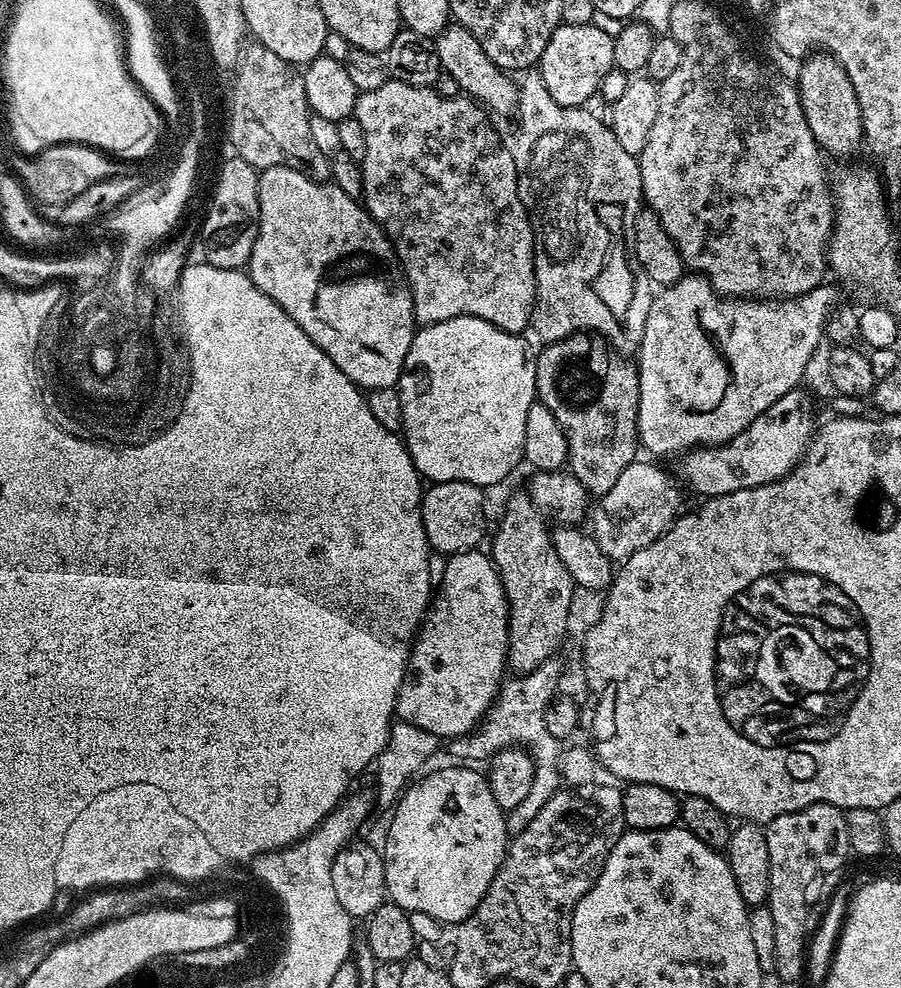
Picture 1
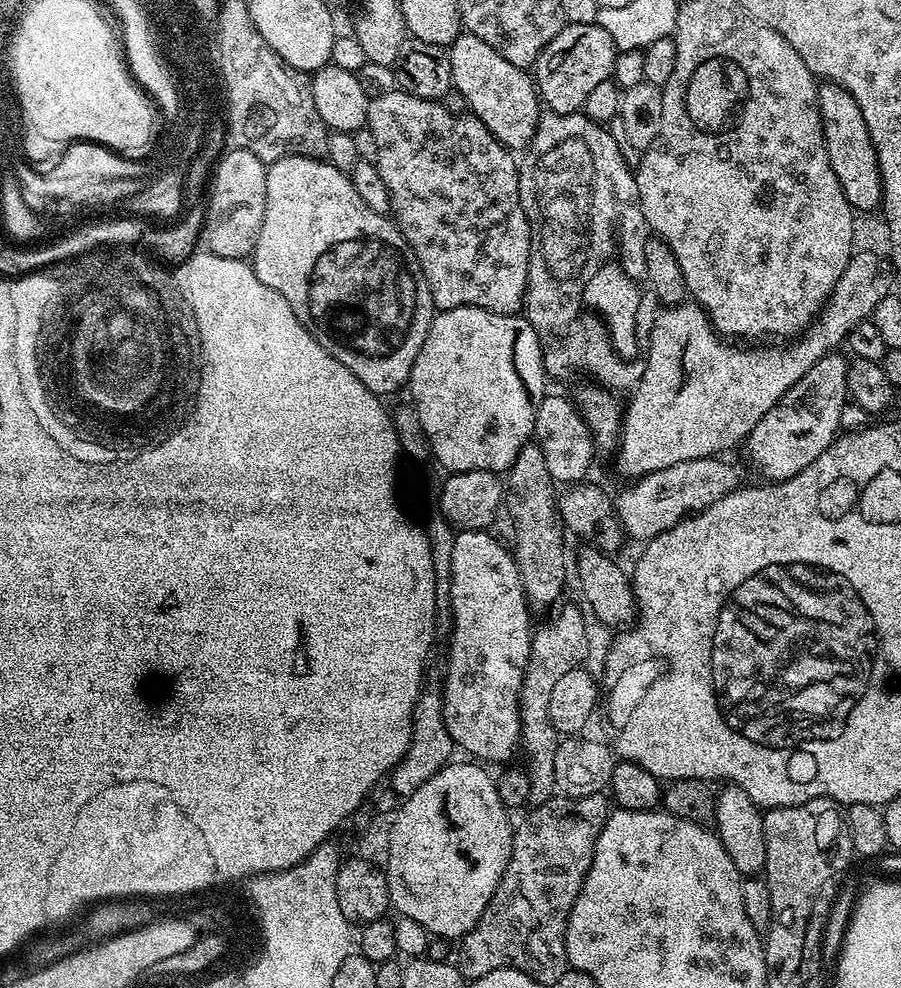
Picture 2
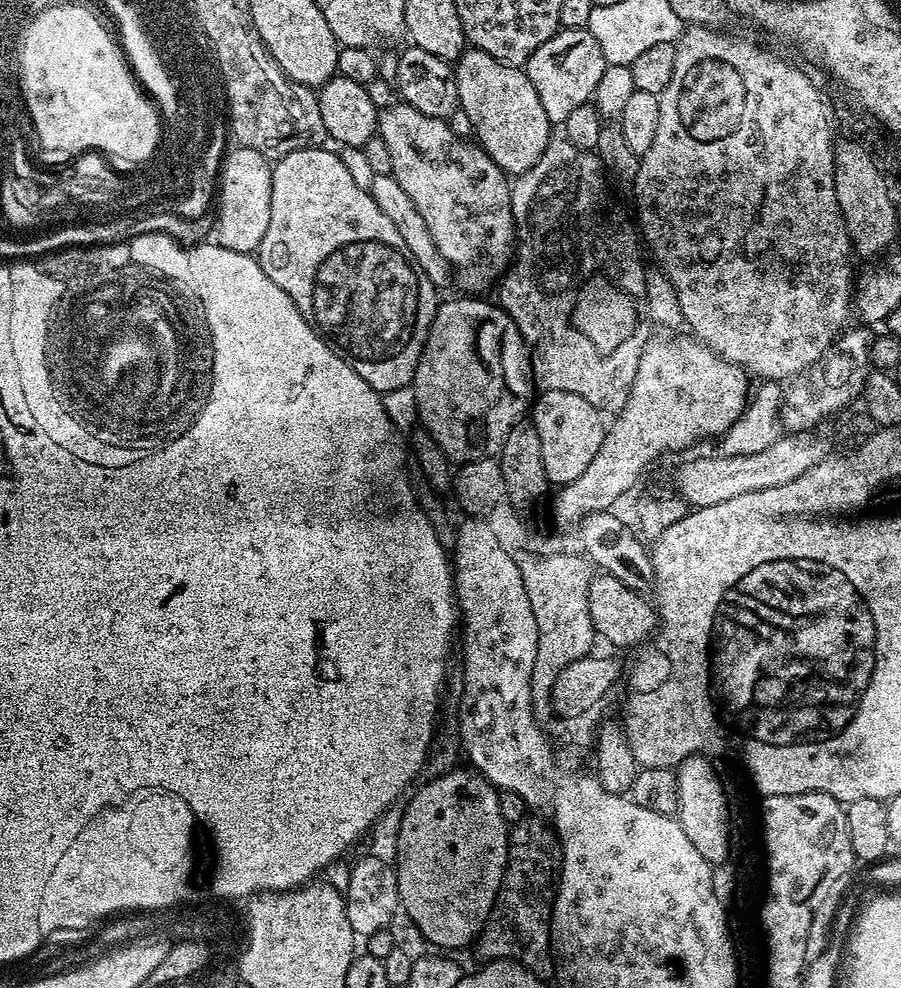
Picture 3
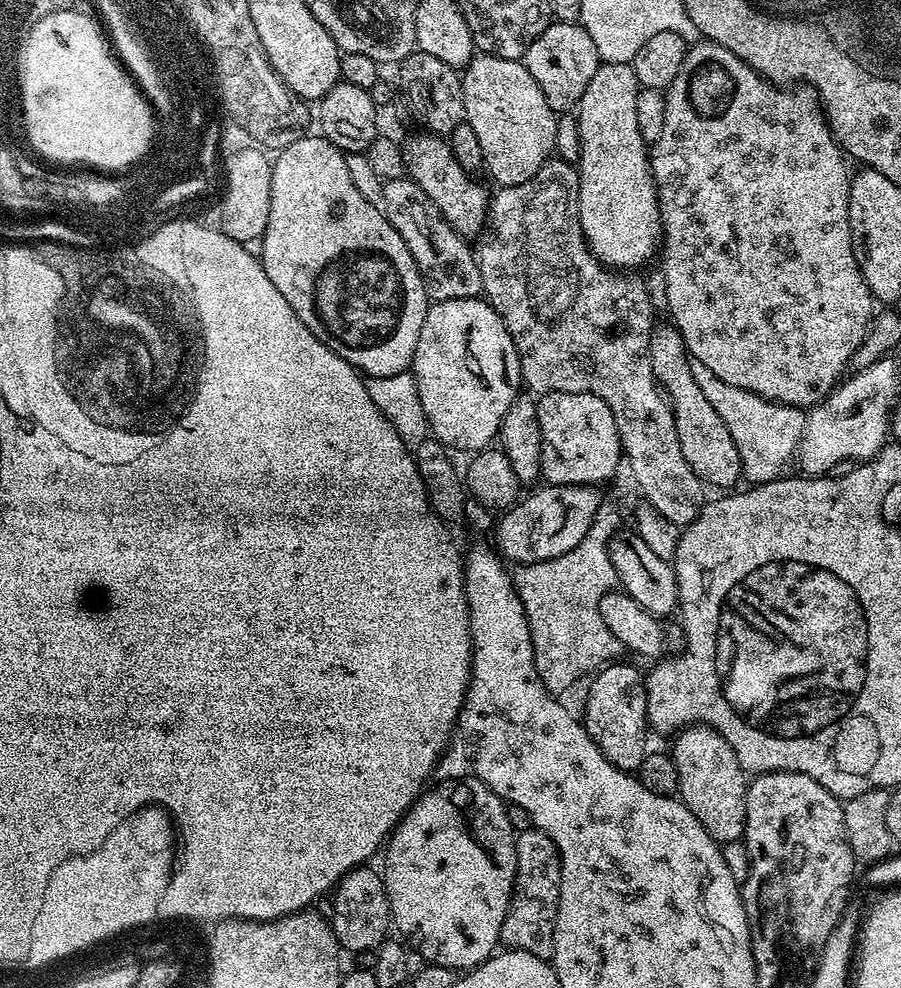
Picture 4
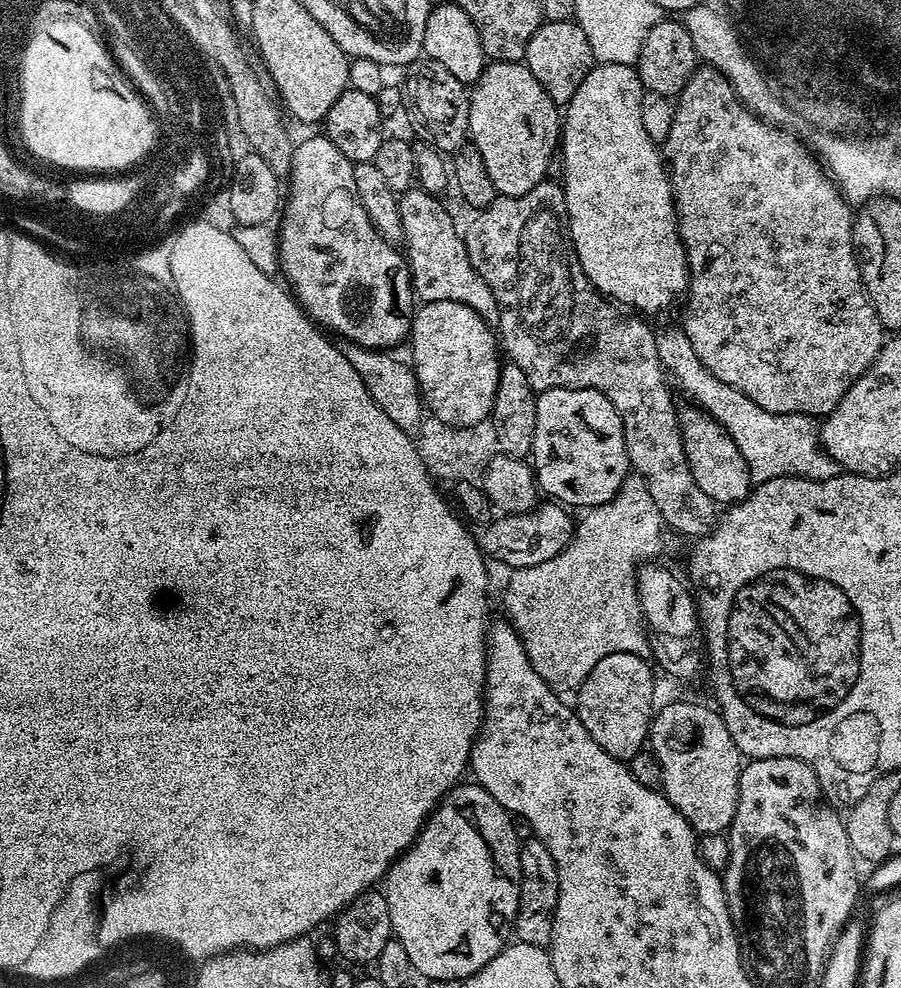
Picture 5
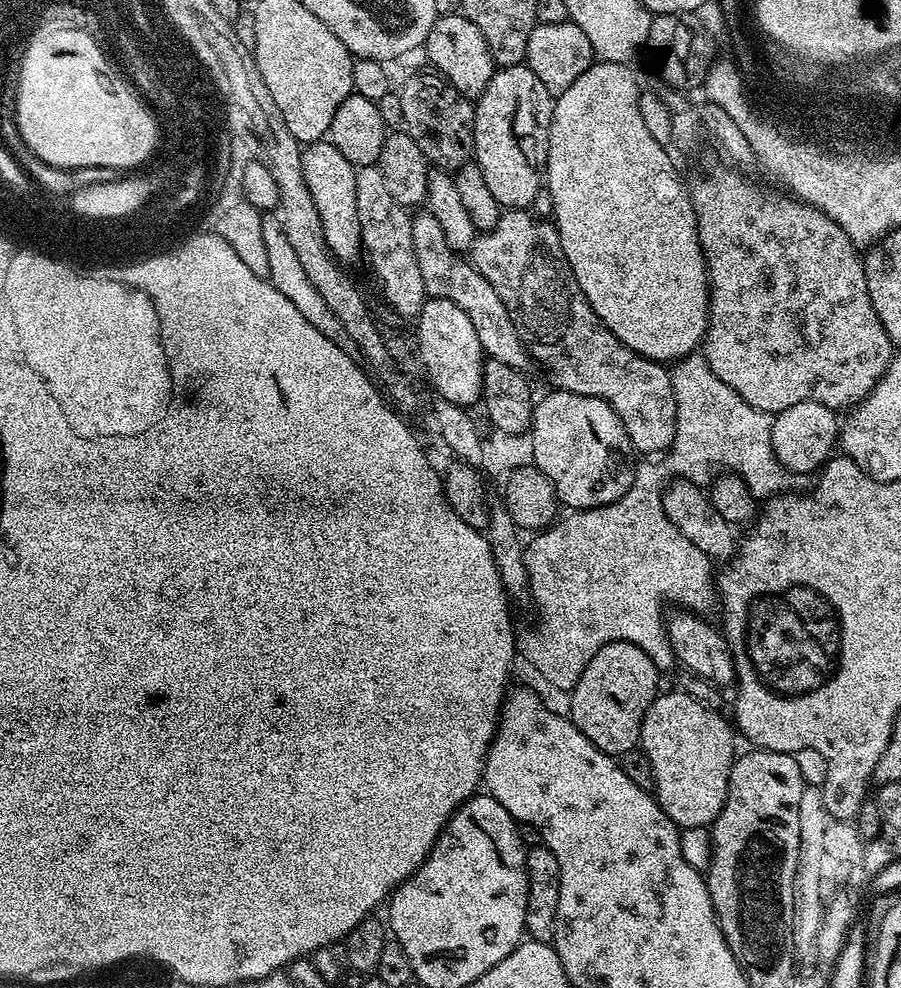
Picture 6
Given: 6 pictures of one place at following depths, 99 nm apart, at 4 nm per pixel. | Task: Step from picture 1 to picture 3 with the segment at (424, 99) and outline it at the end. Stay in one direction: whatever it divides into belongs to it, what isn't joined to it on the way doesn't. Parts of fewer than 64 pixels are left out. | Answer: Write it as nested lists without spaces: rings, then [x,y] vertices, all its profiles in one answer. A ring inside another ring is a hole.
[[[395,102],[383,109],[378,116],[378,135],[382,138],[382,142],[386,142],[386,150],[390,150],[390,173],[398,182],[398,186],[402,186],[402,190],[406,190],[414,201],[414,206],[418,206],[418,214],[422,214],[422,218],[426,218],[426,227],[430,230],[430,238],[434,238],[434,246],[438,246],[438,250],[442,254],[442,258],[446,258],[446,262],[451,264],[454,269],[454,280],[457,285],[461,284],[468,294],[484,294],[488,287],[495,285],[511,269],[514,263],[514,253],[516,250],[516,223],[514,222],[514,214],[512,213],[512,186],[508,173],[502,171],[494,162],[494,158],[490,158],[490,154],[480,147],[479,143],[473,142],[471,139],[460,139],[450,130],[447,120],[439,120],[438,118],[430,118],[430,114],[422,114],[422,110],[414,110],[414,106],[403,102]]]

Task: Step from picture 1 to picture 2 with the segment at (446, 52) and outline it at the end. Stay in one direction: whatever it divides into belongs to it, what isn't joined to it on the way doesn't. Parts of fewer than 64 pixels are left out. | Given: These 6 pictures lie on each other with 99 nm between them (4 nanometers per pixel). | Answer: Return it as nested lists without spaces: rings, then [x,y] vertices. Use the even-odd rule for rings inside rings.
[[[461,31],[460,36],[447,49],[450,58],[452,86],[461,92],[468,103],[467,111],[484,123],[486,130],[509,150],[527,149],[534,138],[542,115],[542,104],[533,80],[527,71],[502,58],[482,38]]]

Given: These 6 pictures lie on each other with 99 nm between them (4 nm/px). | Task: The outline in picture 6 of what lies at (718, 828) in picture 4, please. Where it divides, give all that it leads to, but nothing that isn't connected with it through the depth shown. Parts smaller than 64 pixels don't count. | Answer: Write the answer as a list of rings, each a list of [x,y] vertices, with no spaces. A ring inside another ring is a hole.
[[[679,690],[661,691],[644,715],[639,747],[646,754],[646,758],[650,758],[650,766],[654,770],[656,801],[679,829],[708,828],[716,821],[726,802],[730,770],[733,760],[738,755],[738,749],[732,741],[733,725],[729,721],[728,725],[722,716],[719,711],[707,709],[690,694]]]

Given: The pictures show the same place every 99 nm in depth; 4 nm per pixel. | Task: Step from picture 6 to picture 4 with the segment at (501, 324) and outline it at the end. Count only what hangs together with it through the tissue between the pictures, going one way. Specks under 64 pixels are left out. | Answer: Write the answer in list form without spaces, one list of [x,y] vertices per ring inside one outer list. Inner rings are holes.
[[[407,175],[384,181],[384,193],[380,199],[384,217],[402,234],[406,250],[414,254],[414,262],[424,279],[424,289],[429,301],[471,300],[484,291],[480,264],[471,244],[459,236],[441,216],[438,209],[426,198],[426,190]]]

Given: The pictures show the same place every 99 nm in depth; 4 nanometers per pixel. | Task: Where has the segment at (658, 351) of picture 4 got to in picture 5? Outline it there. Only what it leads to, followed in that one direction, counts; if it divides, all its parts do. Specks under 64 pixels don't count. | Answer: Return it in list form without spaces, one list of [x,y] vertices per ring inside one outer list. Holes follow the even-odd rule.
[[[687,407],[679,409],[678,423],[680,437],[684,443],[684,460],[690,466],[690,474],[694,474],[694,482],[698,482],[702,494],[706,494],[706,498],[710,498],[717,506],[741,504],[754,487],[750,466],[746,462],[746,458],[742,458],[742,450],[738,450],[738,446],[734,446],[734,440],[730,438],[730,434],[726,434],[724,427],[714,417],[709,416],[703,408]]]

